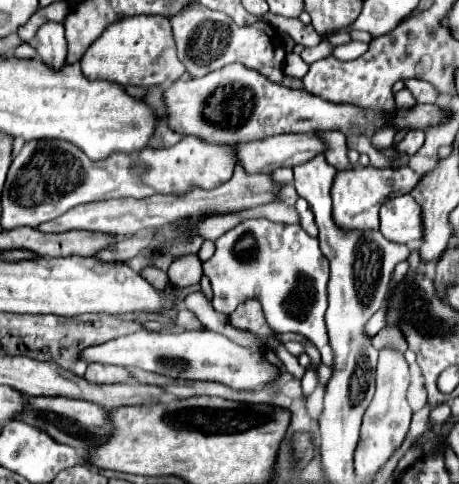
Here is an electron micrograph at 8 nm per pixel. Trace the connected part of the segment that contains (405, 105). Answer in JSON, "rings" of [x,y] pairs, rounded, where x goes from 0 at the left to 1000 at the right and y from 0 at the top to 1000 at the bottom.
{"rings":[[[874,184],[869,192],[861,192],[861,209],[865,209],[865,221],[869,221],[869,225],[895,225],[895,221],[908,217],[908,209],[904,209],[904,200],[895,196],[891,184]]]}

